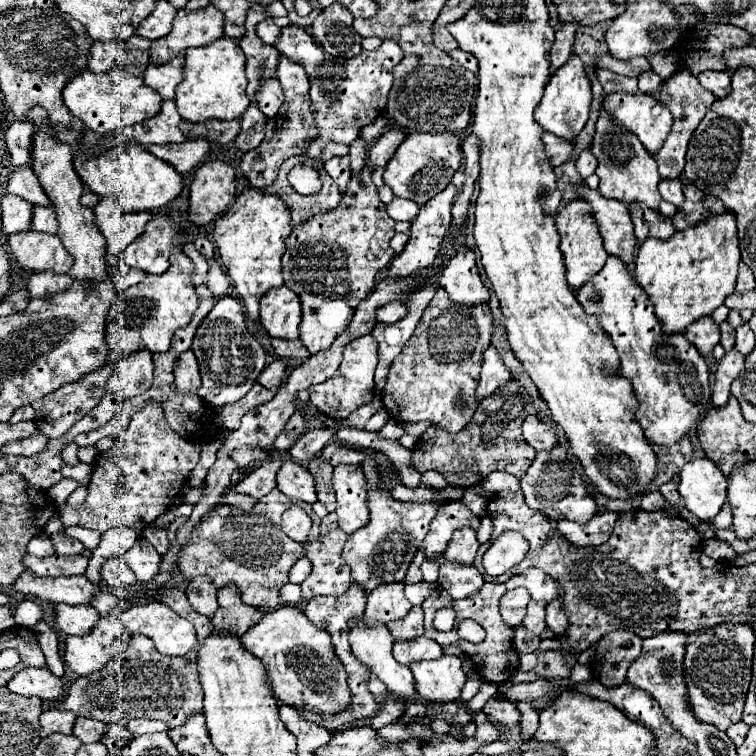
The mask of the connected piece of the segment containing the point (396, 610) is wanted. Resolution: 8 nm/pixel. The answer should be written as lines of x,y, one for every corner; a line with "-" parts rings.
382,584
380,588
374,588
368,594
368,606
364,612
364,620
368,624
374,622
392,622
400,620
410,612
412,604
404,596
404,584

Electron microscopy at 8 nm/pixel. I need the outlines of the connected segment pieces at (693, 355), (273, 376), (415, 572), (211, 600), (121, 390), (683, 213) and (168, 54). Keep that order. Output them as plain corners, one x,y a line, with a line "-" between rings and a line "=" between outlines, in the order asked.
608,256
606,266
576,292
576,300
588,314
600,318
602,330
612,340
620,356
620,376
632,382
638,400
636,420
646,440
660,446
676,444
712,408
708,366
700,352
688,344
684,334
662,332
662,322
656,318
646,292
616,256
=
276,358
272,364
264,368
264,372
258,376
258,382
264,388
278,388
282,384
282,376
286,372
286,364
282,358
=
418,550
416,556
414,556
414,560
412,560
412,564
410,564
410,568
408,568
408,572
406,572
406,578
404,578
406,584
416,584
416,582
422,580
422,570
420,570
420,566
422,566
424,560
426,560
426,556
=
196,576
196,580
192,580
186,588
188,600
194,606
196,612
212,618
218,602
216,602
216,586
212,584
212,580
208,580
208,576
=
138,350
120,360
108,378
106,390
118,392
122,398
138,396
152,386
152,372
152,354
148,350
=
688,184
684,188
684,204
678,206
678,212
672,216
672,222
676,230
684,230
688,226
694,226
702,220
708,220
716,214
726,212
724,204
712,196
706,196
702,190
698,190
694,184
=
208,6
200,8
200,12
178,10
172,32
152,42
150,58
152,62
162,64
192,46
206,46
222,38
222,32
224,32
224,14
218,8

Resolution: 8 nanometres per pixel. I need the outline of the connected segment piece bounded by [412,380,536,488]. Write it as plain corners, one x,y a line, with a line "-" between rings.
510,380
480,402
478,422
472,420
462,432
448,434
440,426
430,426
412,450
412,464
420,474
436,470
448,480
450,486
460,488
480,484
494,470
502,470
520,478
536,456
536,450
532,450
522,436
522,422
534,412
536,408
526,388
518,380

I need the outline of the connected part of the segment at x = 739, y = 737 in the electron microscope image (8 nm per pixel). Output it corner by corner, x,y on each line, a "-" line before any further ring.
740,720
740,722
734,722
734,724
730,724
730,728
726,730
726,734
732,738
732,742
736,744
736,746
740,746
742,742
744,742
744,738
746,738
746,734
748,734
748,726

